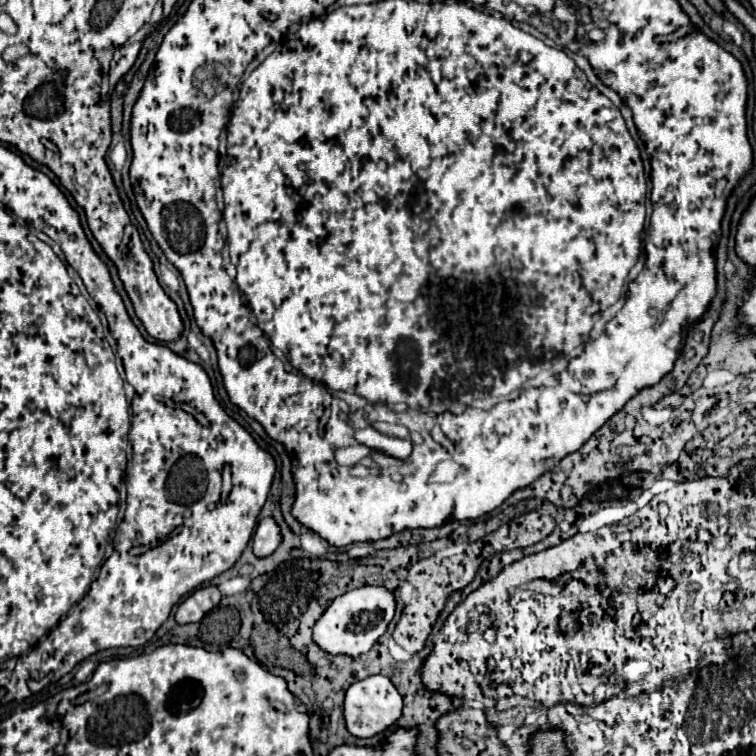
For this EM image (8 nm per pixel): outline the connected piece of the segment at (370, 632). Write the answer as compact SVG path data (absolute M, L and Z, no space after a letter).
M362 585L352 589L332 601L324 615L314 625L314 641L320 649L336 655L362 655L372 649L372 645L386 633L388 623L396 613L396 597L390 589L382 585Z

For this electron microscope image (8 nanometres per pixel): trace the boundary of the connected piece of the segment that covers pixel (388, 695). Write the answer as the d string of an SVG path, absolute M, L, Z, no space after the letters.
M366 677L362 681L356 681L346 691L344 717L346 727L354 737L374 737L376 733L392 727L398 721L400 713L402 713L402 697L388 677Z

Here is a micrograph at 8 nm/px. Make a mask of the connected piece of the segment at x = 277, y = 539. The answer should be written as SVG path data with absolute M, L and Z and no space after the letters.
M264 517L254 533L254 555L256 557L268 557L272 555L278 545L282 543L280 525L274 521L274 517Z

